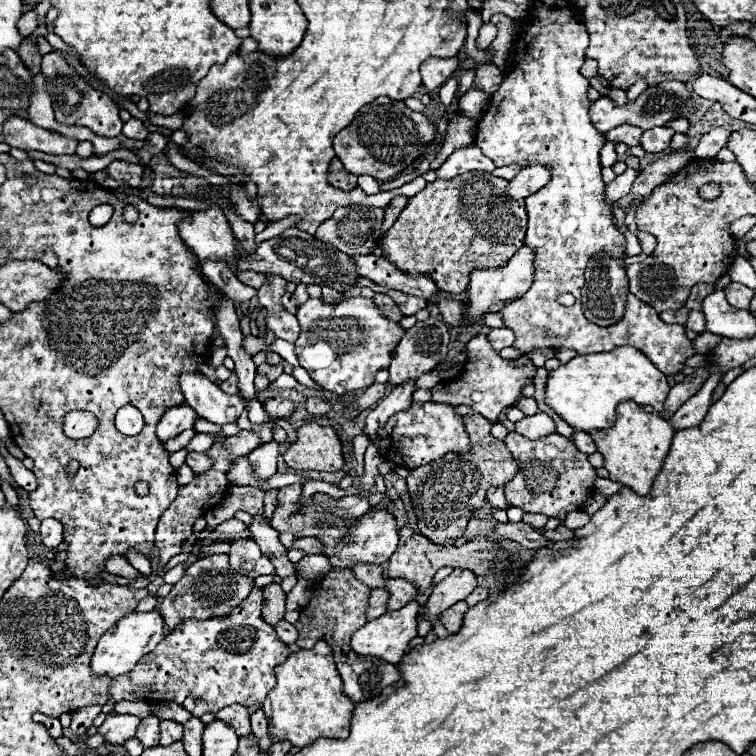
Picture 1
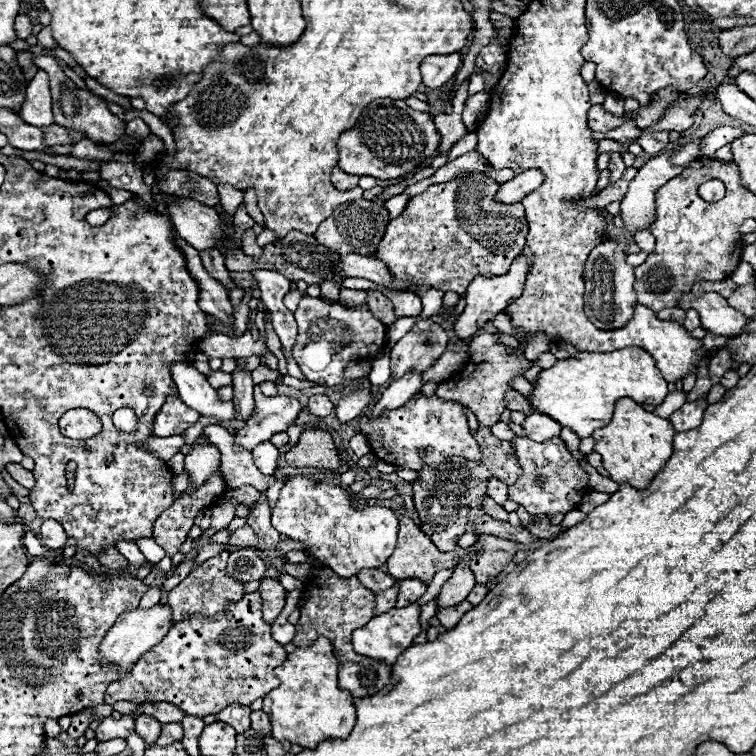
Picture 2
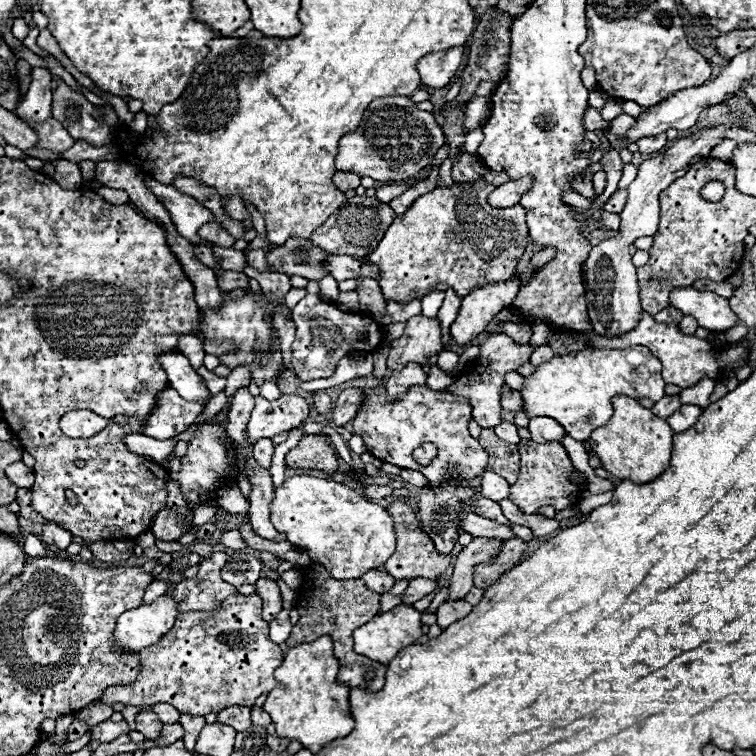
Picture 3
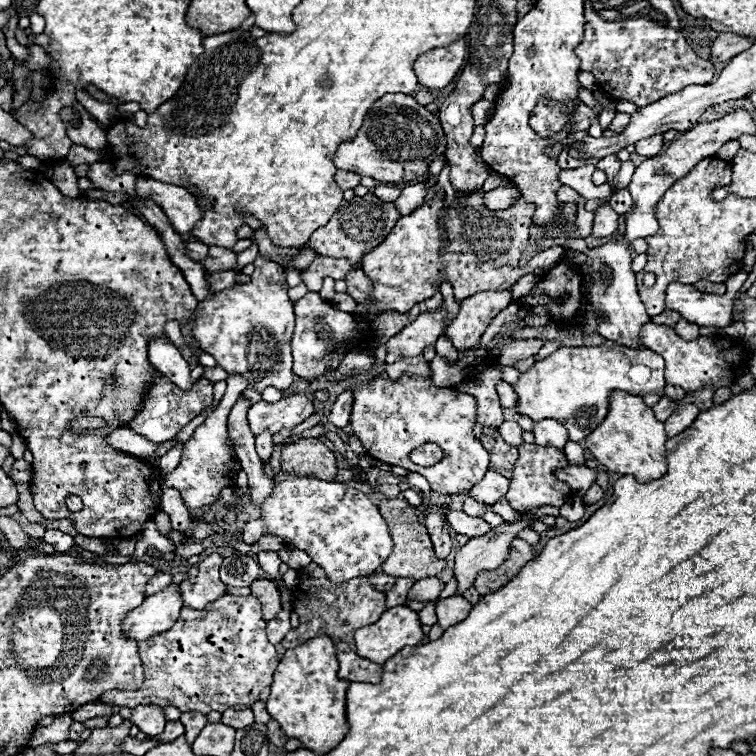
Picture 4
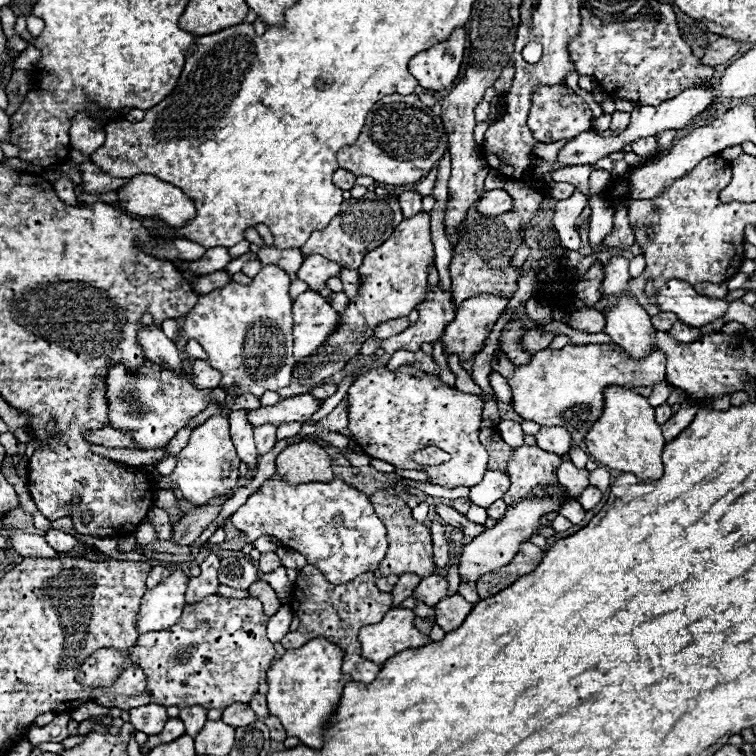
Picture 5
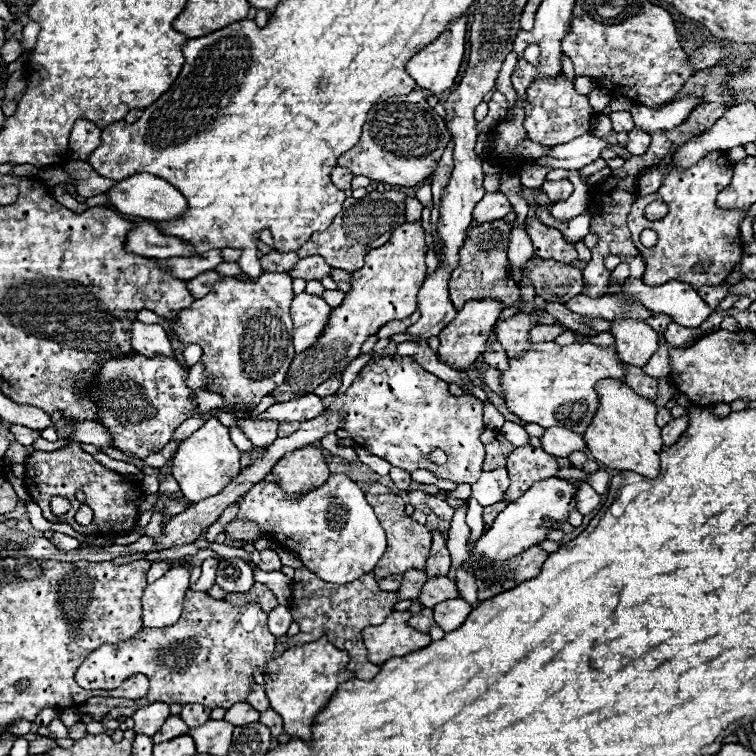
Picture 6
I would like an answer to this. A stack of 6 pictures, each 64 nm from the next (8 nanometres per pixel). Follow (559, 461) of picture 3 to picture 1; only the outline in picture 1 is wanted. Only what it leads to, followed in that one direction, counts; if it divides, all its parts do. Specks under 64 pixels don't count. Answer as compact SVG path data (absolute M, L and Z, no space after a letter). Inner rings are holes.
M516 432L504 438L506 448L518 460L518 474L504 484L504 494L510 506L518 506L530 514L546 514L564 522L568 512L584 510L584 502L596 492L592 482L596 480L594 466L588 462L588 454L582 454L574 442L558 432L540 440L528 440Z

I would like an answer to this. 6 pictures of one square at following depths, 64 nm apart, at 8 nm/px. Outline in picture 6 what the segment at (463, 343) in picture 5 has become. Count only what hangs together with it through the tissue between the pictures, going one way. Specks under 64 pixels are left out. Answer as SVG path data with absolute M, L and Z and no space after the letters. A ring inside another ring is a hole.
M470 300L466 302L460 310L458 310L458 316L440 332L440 352L438 352L438 358L442 362L446 362L448 366L456 368L456 370L466 370L470 368L476 358L484 352L484 344L488 340L488 336L492 334L492 328L498 320L502 312L502 304L498 300Z

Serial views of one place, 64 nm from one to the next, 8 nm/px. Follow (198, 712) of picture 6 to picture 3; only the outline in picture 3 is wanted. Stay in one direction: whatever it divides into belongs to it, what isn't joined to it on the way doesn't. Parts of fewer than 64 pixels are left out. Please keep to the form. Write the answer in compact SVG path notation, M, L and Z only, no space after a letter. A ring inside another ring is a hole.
M182 714L180 716L180 724L184 728L184 746L190 754L194 754L194 744L196 744L196 738L200 734L200 730L206 726L204 718L202 716L190 716L190 714Z

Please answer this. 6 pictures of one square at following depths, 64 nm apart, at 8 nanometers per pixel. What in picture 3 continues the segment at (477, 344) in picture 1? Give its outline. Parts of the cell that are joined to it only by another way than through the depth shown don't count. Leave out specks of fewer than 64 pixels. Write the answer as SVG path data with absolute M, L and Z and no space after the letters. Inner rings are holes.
M490 334L486 336L480 344L480 356L470 362L466 366L466 370L458 376L458 380L450 386L444 388L444 392L450 392L452 396L464 396L468 398L470 406L472 406L472 416L474 420L482 426L482 428L494 428L498 426L502 420L500 420L500 414L502 414L502 406L500 406L500 392L502 392L502 386L504 386L504 376L508 372L516 372L524 362L530 360L530 354L532 354L532 348L526 344L516 344L510 336L506 334Z

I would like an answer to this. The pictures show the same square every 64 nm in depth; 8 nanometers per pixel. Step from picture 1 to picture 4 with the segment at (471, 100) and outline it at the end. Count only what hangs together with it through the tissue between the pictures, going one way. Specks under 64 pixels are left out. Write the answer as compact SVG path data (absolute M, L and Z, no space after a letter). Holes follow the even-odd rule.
M480 98L474 106L472 106L472 118L476 126L482 126L490 120L490 116L494 114L494 102L488 102L484 98Z

